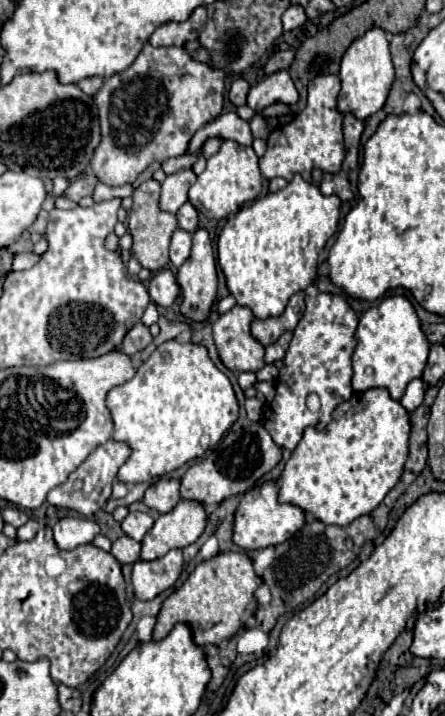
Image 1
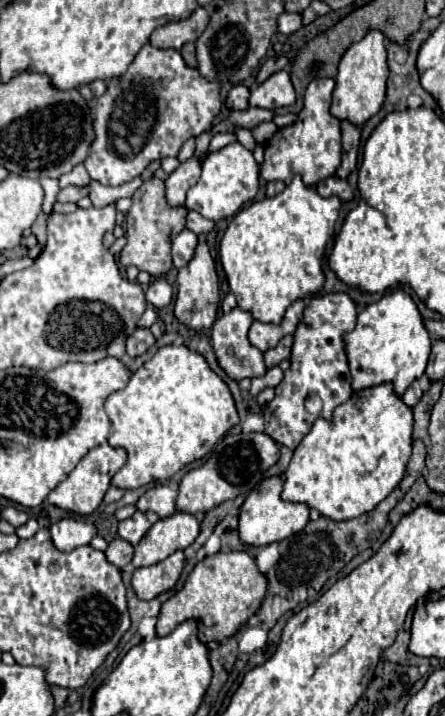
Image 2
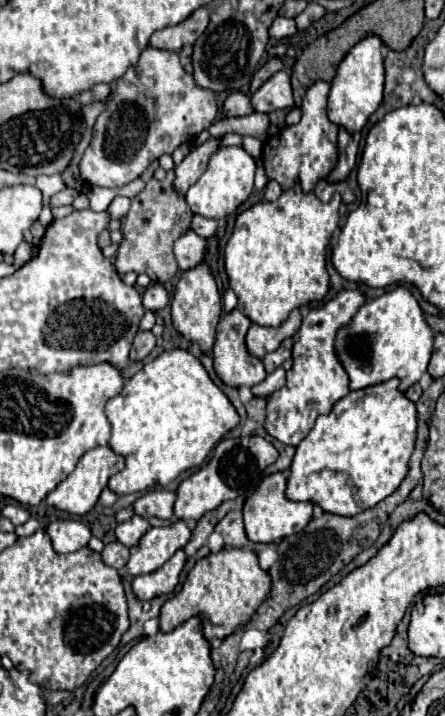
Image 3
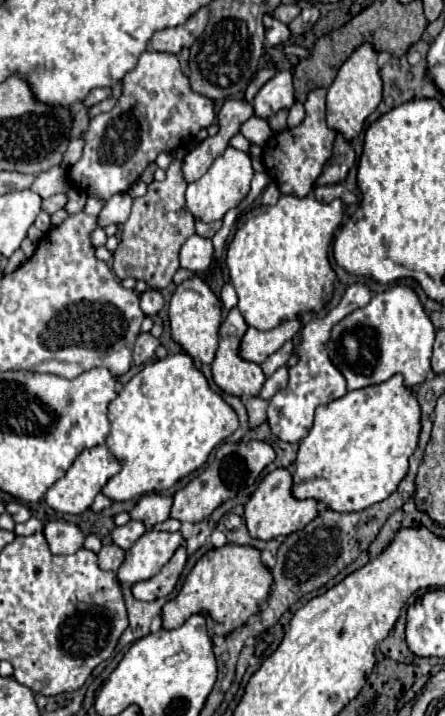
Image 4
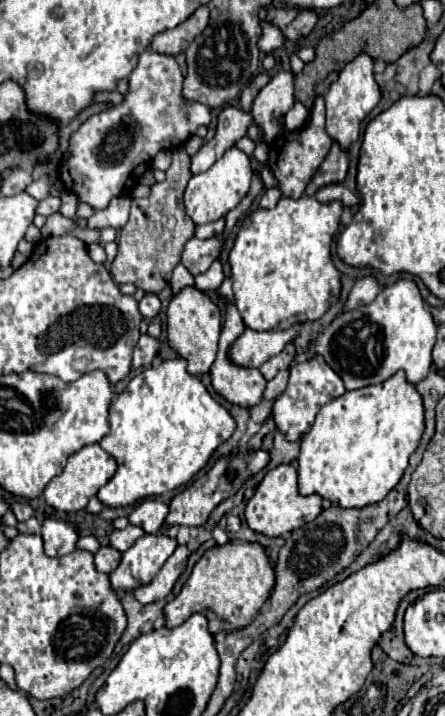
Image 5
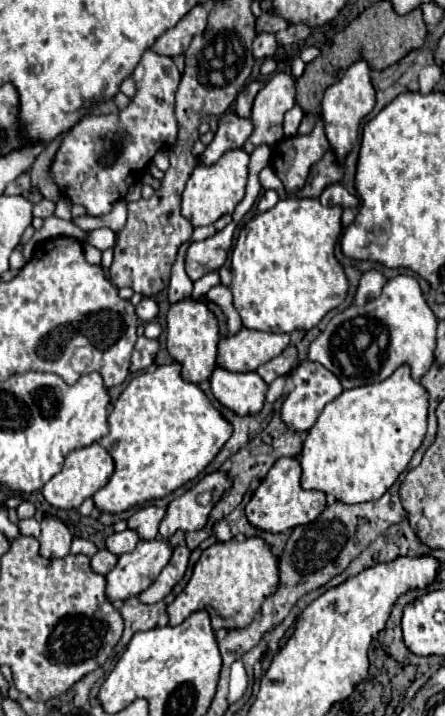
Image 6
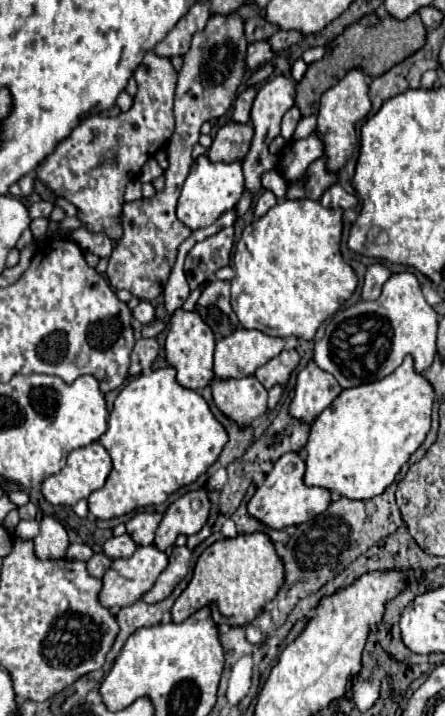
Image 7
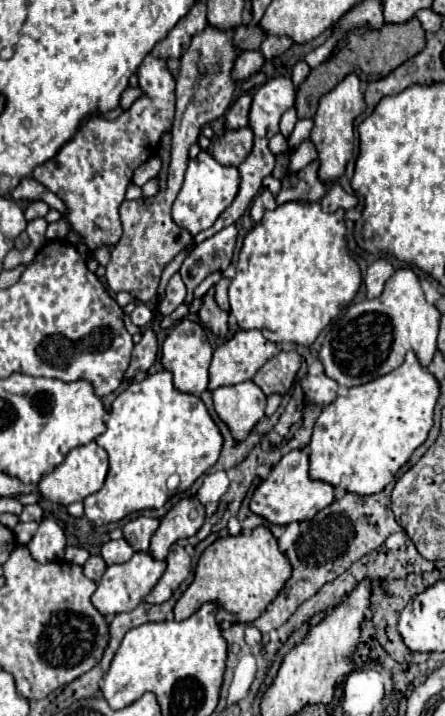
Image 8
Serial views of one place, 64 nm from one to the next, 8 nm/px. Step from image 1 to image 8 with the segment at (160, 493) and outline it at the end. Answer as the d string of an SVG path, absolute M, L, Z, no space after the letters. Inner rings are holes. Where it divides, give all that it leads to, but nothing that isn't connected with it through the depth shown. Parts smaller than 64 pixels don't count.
M138 516L136 520L130 520L122 532L124 532L124 540L128 540L128 544L134 548L134 552L146 552L150 546L150 538L158 528L158 520L156 518L146 518L146 516Z

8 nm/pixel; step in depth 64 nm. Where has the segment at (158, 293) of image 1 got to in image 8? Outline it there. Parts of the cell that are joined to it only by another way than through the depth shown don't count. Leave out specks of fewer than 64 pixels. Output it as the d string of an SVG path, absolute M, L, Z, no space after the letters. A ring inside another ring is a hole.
M138 302L136 308L134 308L134 312L130 314L130 318L132 318L132 324L144 328L144 326L148 326L152 322L152 310L146 304Z

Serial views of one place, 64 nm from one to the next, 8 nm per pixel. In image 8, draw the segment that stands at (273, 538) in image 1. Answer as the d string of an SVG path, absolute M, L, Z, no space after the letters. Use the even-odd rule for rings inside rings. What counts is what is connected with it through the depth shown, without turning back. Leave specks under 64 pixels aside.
M292 450L272 468L270 476L256 488L250 510L272 524L302 522L316 516L320 510L334 502L334 488L328 482L312 480L308 474L308 454L304 450Z

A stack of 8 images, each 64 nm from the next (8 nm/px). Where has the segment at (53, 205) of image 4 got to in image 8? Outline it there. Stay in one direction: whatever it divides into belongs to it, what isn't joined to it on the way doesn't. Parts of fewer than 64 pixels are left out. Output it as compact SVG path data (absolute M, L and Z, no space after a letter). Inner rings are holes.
M30 202L28 208L24 210L24 218L26 220L34 220L34 218L44 218L48 214L48 206L44 202Z

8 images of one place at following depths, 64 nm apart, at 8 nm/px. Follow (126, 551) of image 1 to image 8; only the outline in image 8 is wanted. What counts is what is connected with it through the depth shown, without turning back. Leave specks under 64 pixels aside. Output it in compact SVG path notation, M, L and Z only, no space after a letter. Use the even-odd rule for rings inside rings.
M90 556L82 568L84 568L84 576L98 582L106 570L106 562L102 560L102 556Z

